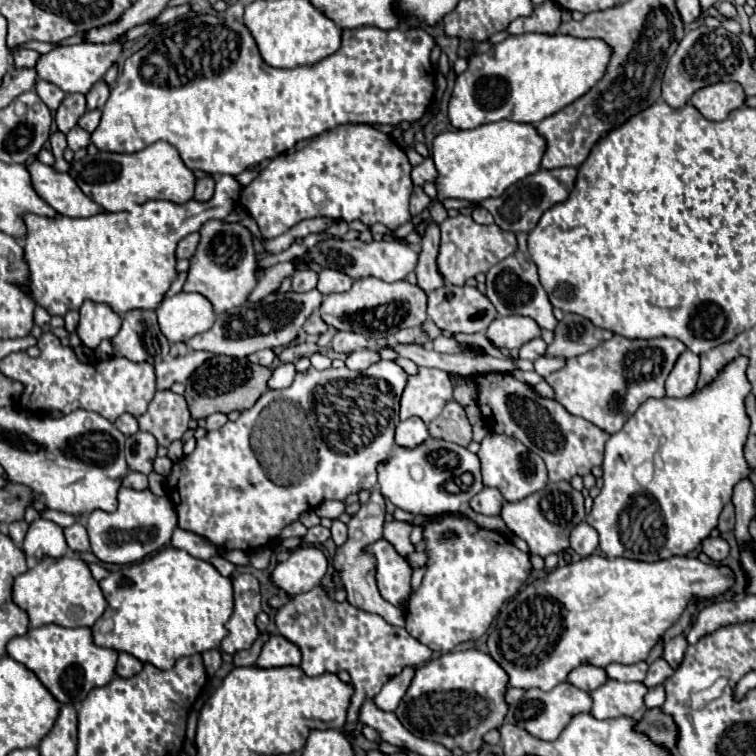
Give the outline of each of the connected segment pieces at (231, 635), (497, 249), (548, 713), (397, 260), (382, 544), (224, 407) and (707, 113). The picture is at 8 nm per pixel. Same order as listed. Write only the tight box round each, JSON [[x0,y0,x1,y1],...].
[[222,573,262,655],[438,215,516,285],[514,683,592,741],[308,239,418,281],[368,539,412,605],[186,355,272,419],[690,83,744,121]]

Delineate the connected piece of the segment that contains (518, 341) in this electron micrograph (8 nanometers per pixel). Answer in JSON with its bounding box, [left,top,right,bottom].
[484,315,540,349]

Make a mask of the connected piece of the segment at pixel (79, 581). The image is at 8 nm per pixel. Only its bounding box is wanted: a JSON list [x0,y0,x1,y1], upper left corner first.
[12,559,106,627]

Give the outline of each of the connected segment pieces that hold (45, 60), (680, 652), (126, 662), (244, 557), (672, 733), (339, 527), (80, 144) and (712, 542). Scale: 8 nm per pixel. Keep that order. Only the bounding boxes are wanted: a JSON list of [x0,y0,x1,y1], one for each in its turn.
[[36,41,124,95],[662,634,688,670],[116,653,144,679],[223,550,249,566],[636,709,678,749],[330,519,348,547],[66,127,90,151],[702,537,730,561]]

